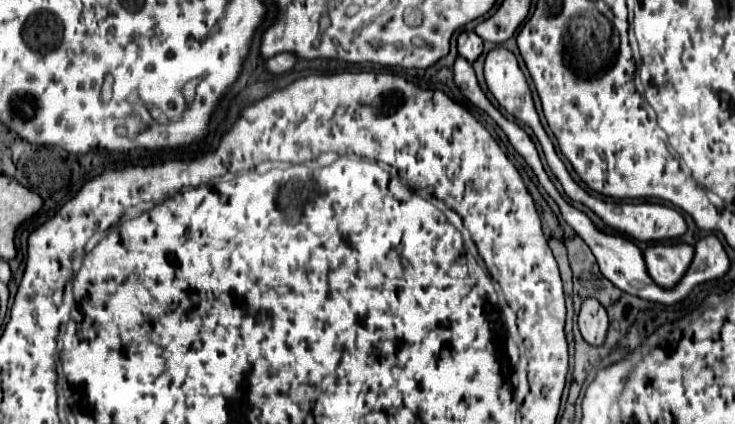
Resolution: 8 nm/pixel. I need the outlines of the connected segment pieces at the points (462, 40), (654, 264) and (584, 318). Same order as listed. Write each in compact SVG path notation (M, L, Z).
M463 30L457 38L459 42L459 56L463 56L467 62L475 62L479 58L479 54L483 52L483 40L473 32L473 30Z
M685 242L653 244L643 252L643 256L647 272L655 284L661 284L661 288L673 288L691 264L693 246Z
M583 300L581 310L579 310L579 330L581 336L589 342L589 344L601 344L605 340L607 334L607 312L605 308L601 308L599 300Z

